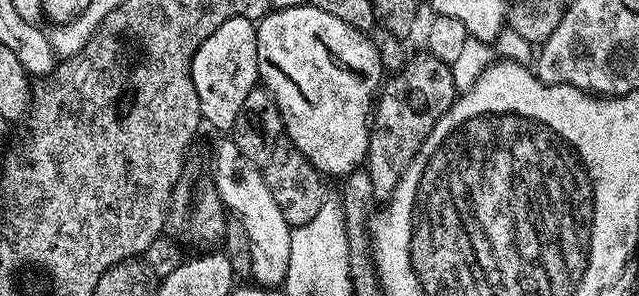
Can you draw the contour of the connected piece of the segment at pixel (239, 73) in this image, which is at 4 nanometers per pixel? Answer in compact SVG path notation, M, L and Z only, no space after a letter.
M244 16L229 18L229 22L221 22L205 42L193 54L191 77L199 99L199 114L216 128L219 134L227 134L234 129L237 114L241 114L241 105L249 90L260 83L257 70L257 34L256 21Z

